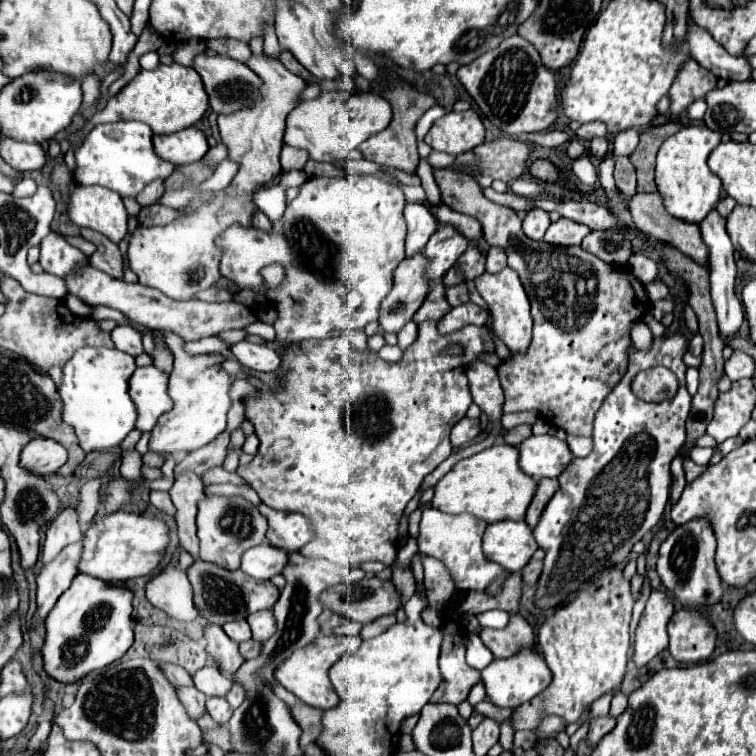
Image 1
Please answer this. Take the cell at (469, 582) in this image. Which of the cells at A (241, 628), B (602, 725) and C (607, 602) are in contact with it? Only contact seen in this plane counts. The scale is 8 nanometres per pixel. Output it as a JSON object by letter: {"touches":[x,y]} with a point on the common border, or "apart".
{"A":"apart","B":"apart","C":"apart"}

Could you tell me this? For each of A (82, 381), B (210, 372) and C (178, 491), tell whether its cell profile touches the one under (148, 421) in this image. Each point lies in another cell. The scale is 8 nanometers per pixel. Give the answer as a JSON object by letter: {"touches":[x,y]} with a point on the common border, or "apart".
{"A":{"touches":[132,398]},"B":{"touches":[170,397]},"C":"apart"}

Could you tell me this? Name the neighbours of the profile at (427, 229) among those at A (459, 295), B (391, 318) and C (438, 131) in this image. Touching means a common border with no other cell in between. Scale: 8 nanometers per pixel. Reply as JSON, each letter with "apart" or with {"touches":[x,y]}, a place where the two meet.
{"A":"apart","B":{"touches":[413,256]},"C":"apart"}

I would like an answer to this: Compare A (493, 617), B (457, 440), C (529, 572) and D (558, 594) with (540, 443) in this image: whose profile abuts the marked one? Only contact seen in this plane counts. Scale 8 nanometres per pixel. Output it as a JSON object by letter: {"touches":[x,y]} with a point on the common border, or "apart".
{"A":"apart","B":"apart","C":"apart","D":{"touches":[566,466]}}

